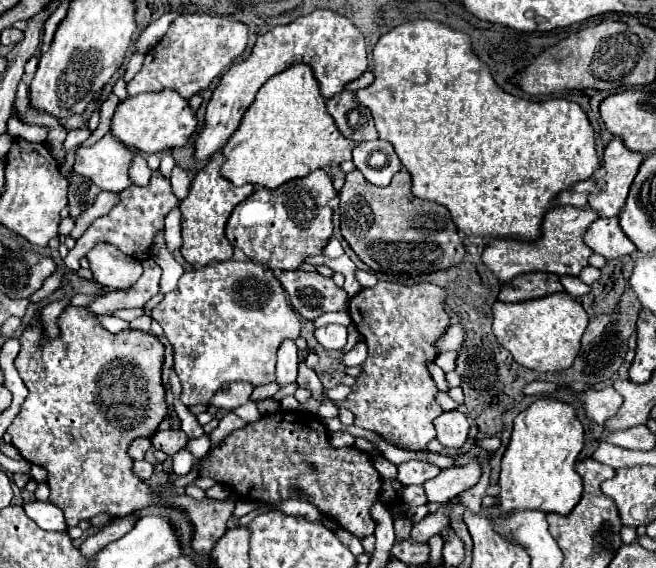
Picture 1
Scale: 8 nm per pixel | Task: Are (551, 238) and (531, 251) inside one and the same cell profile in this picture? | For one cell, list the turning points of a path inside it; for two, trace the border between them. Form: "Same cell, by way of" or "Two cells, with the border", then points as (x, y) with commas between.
Same cell, by way of (546, 253)

